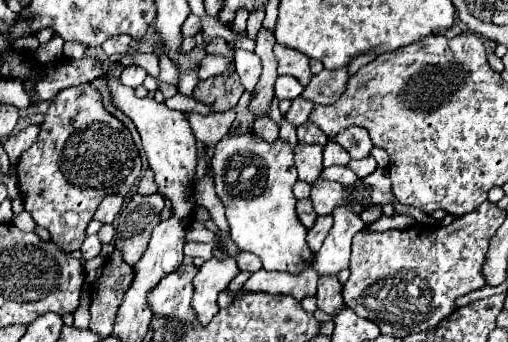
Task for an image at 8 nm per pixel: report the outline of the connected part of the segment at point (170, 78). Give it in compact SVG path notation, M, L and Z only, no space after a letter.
M160 56L160 80L168 84L178 84L180 70L178 64L170 56Z

